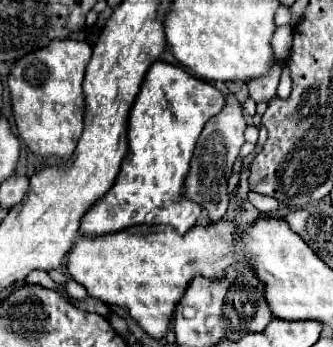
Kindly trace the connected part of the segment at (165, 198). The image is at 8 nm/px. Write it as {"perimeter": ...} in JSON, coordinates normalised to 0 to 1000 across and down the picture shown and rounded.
{"perimeter":[[[468,176],[432,222],[426,262],[384,343],[384,447],[366,464],[366,487],[342,539],[240,648],[246,677],[312,677],[378,660],[390,648],[498,643],[541,677],[589,648],[601,625],[601,591],[553,562],[553,522],[571,493],[589,406],[619,349],[667,314],[673,274],[631,239],[565,216],[553,199]]]}

